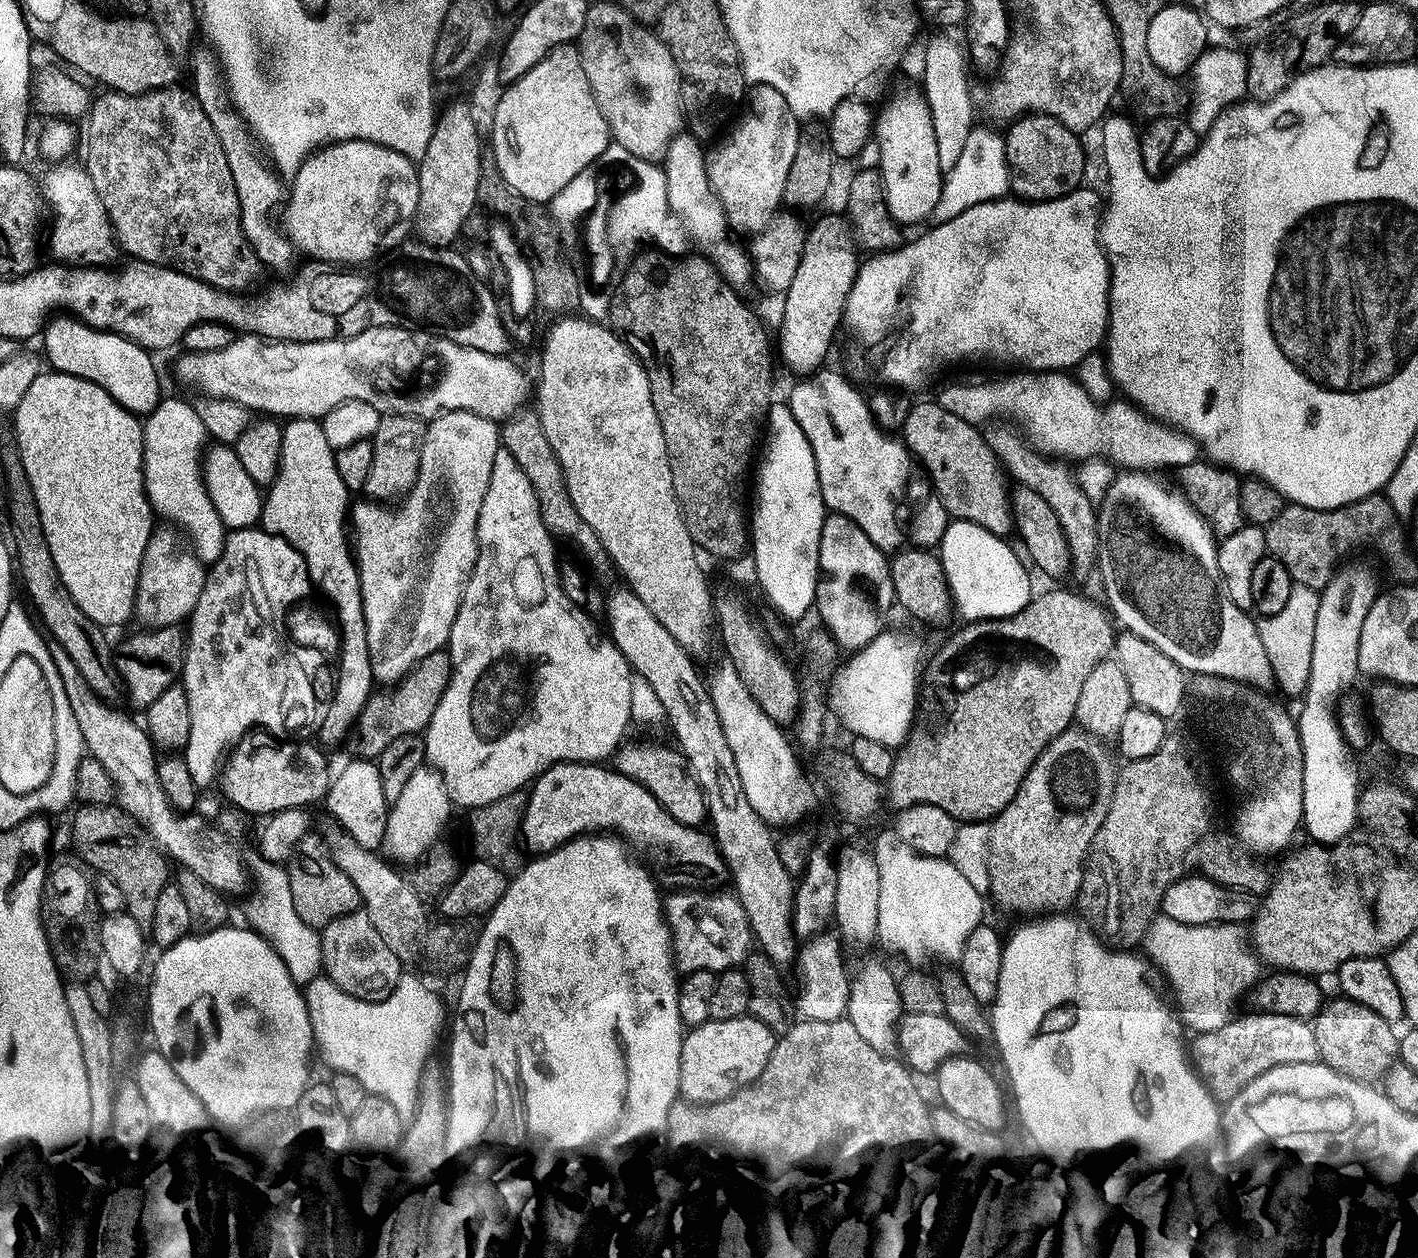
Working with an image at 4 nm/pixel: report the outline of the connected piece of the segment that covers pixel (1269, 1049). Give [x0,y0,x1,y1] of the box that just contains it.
[1190,1010,1318,1102]

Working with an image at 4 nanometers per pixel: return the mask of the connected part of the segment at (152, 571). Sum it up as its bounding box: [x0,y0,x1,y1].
[134,526,208,629]

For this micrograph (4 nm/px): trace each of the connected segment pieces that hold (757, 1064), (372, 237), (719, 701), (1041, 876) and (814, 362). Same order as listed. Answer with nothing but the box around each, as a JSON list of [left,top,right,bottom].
[[679,1014,778,1104],[282,140,418,266],[706,658,812,826],[988,726,1118,914],[780,215,858,374]]

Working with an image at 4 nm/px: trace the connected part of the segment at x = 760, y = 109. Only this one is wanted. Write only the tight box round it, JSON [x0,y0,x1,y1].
[704,84,802,234]

